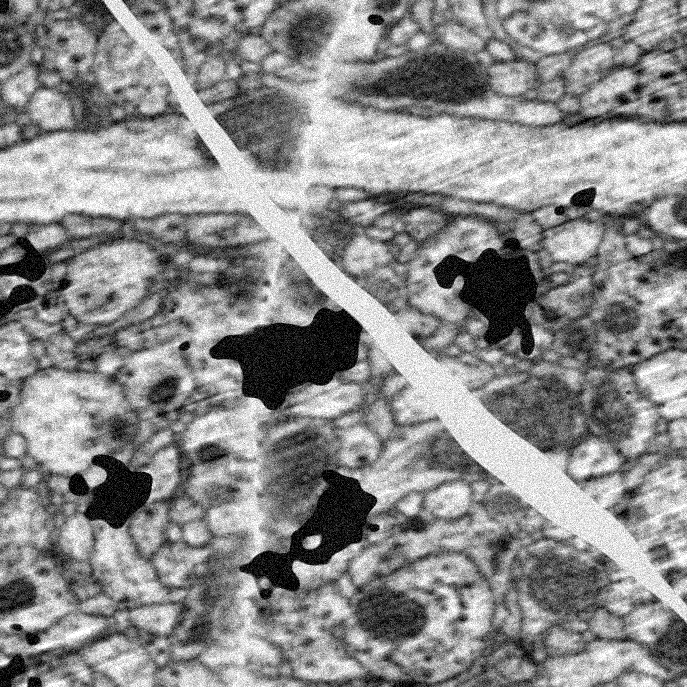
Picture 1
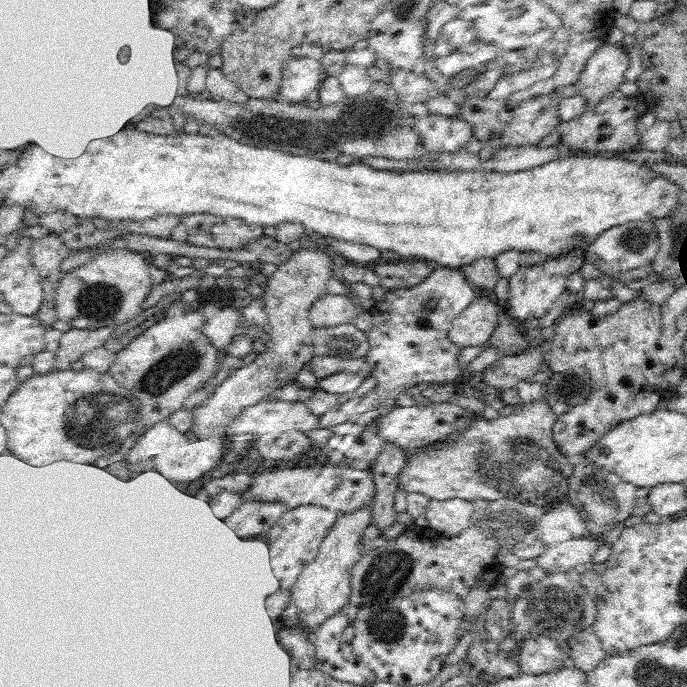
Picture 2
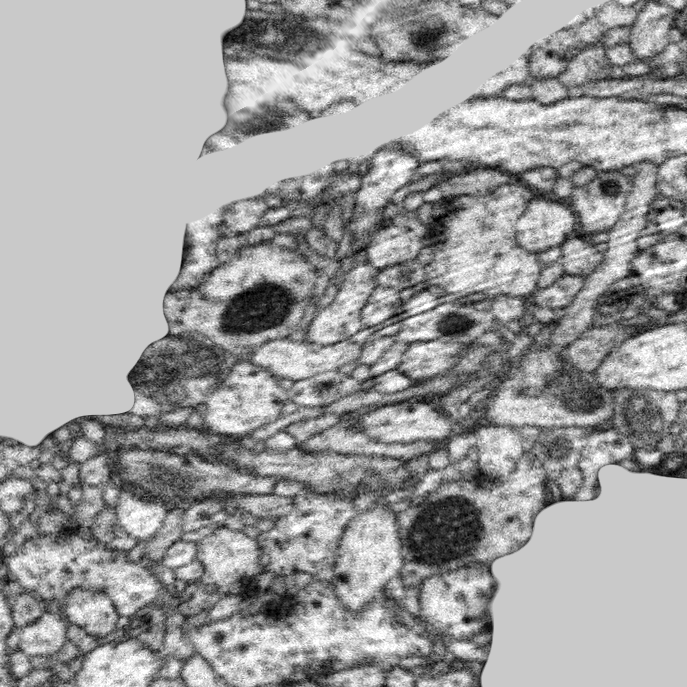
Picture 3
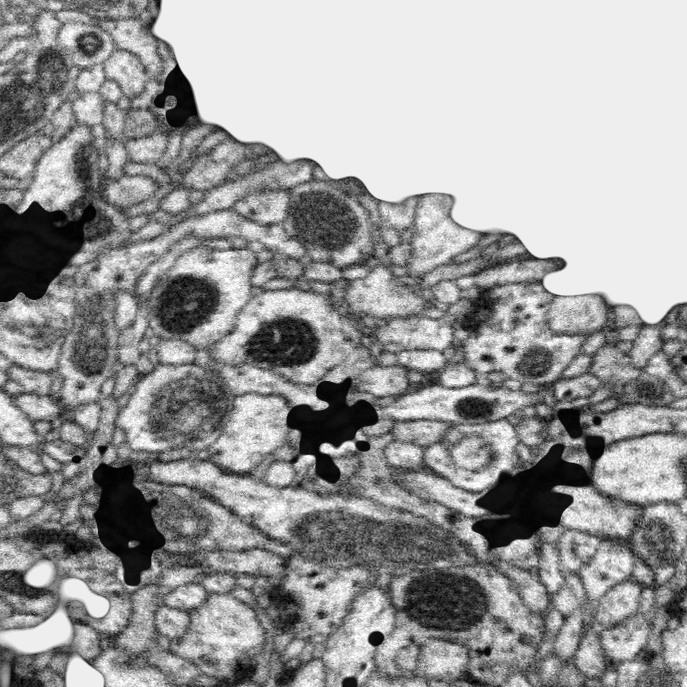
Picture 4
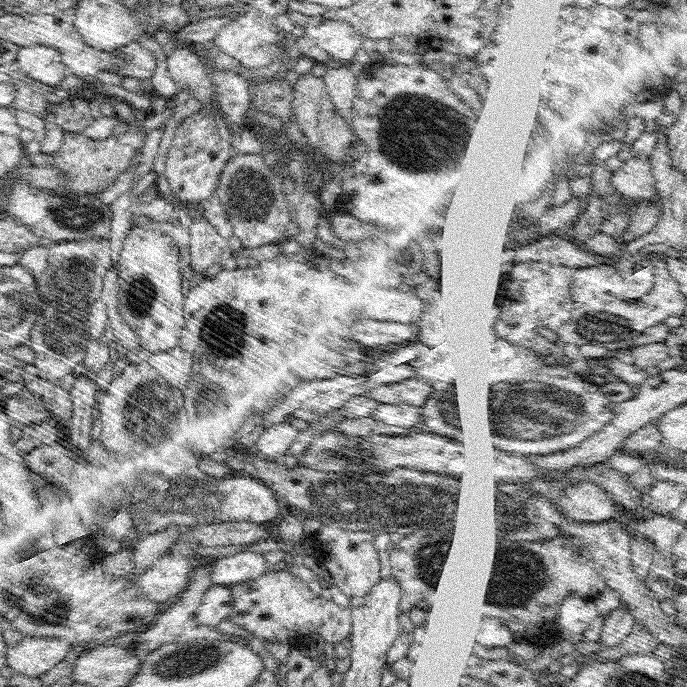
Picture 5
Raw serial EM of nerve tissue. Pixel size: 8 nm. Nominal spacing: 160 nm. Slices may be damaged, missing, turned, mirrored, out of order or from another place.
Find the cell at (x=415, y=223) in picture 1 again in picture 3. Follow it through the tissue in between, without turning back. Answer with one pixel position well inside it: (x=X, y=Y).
(x=482, y=181)

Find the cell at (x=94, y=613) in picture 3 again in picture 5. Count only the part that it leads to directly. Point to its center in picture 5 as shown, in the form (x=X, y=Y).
(x=108, y=668)

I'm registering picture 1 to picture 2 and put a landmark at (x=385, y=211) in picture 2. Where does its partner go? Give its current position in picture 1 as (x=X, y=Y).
(x=427, y=152)

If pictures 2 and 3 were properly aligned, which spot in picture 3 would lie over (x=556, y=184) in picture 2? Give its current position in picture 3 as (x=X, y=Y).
(x=616, y=118)

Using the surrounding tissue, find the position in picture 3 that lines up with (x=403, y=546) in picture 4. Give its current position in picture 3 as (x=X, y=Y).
(x=396, y=481)

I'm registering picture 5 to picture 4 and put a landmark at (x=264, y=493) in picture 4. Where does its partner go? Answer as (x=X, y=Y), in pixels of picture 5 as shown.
(x=272, y=466)

